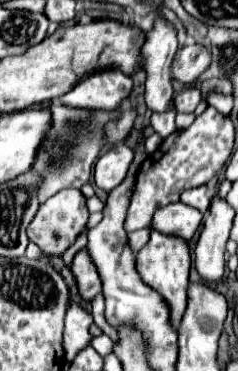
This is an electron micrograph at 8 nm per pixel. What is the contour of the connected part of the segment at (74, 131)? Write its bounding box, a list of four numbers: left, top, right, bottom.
[31,104,121,202]

